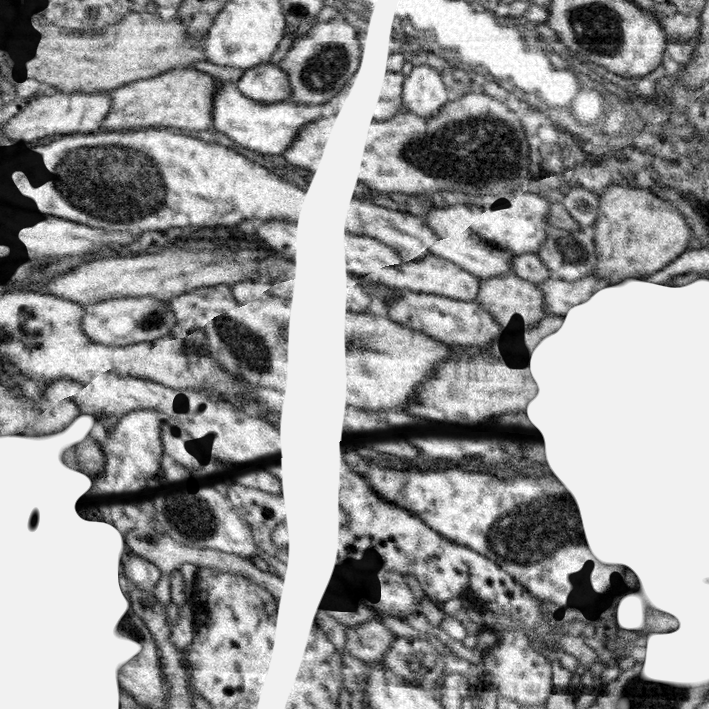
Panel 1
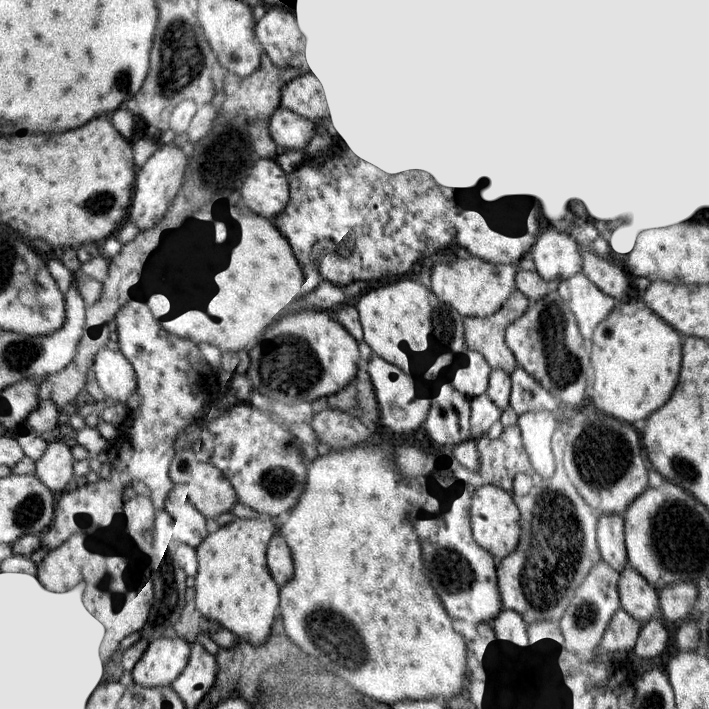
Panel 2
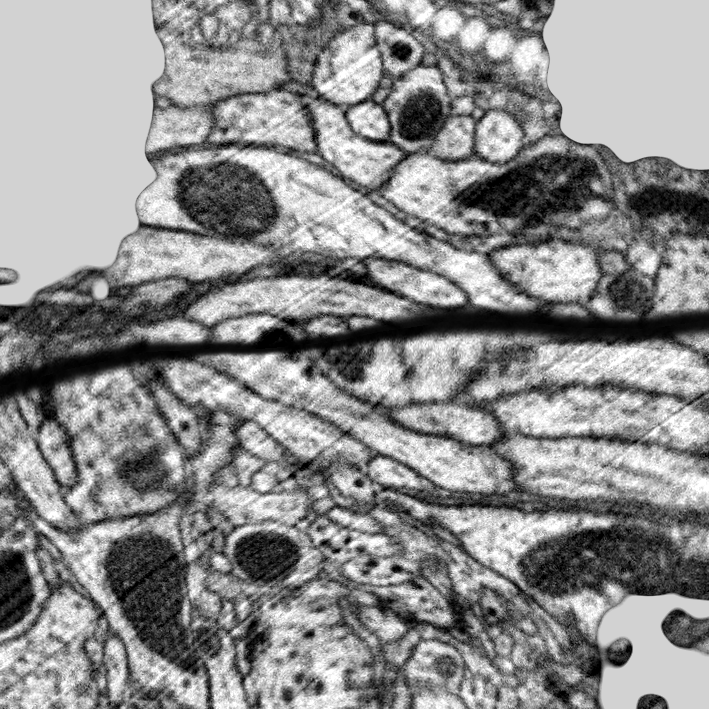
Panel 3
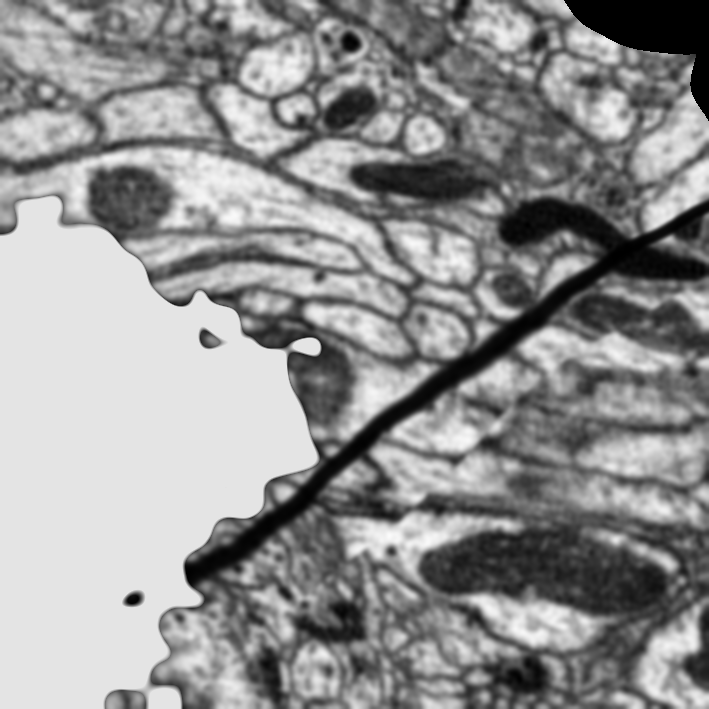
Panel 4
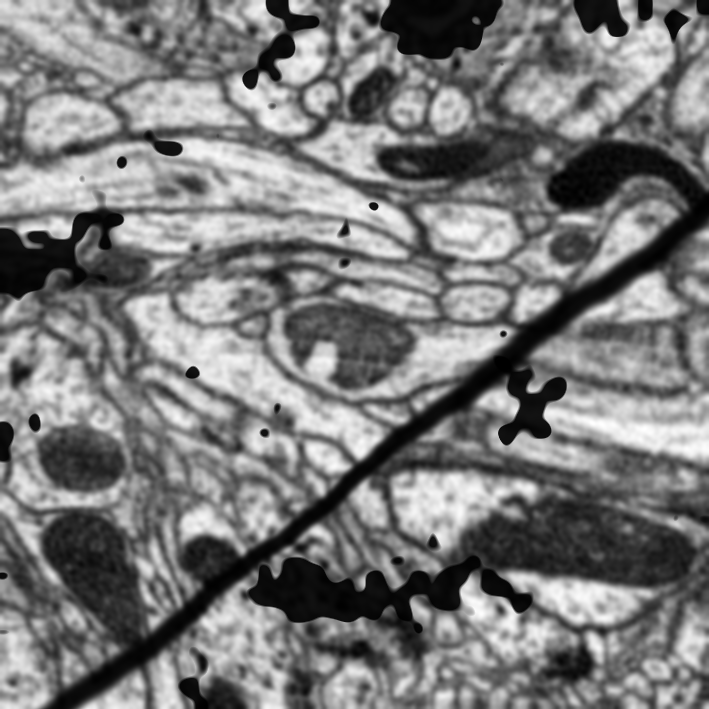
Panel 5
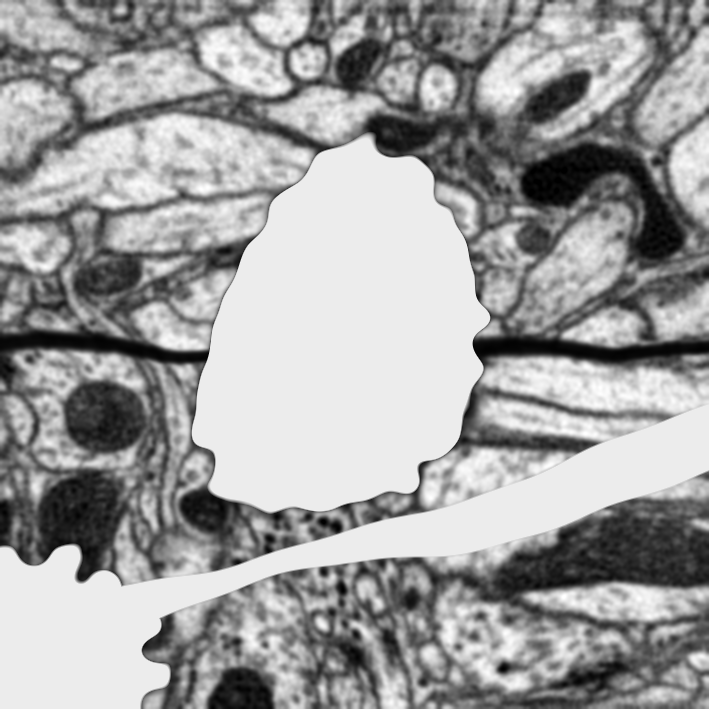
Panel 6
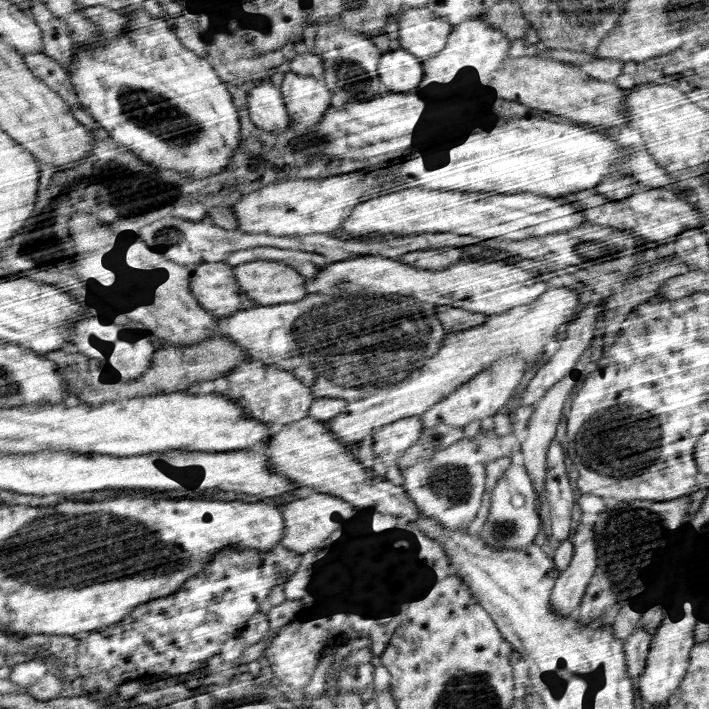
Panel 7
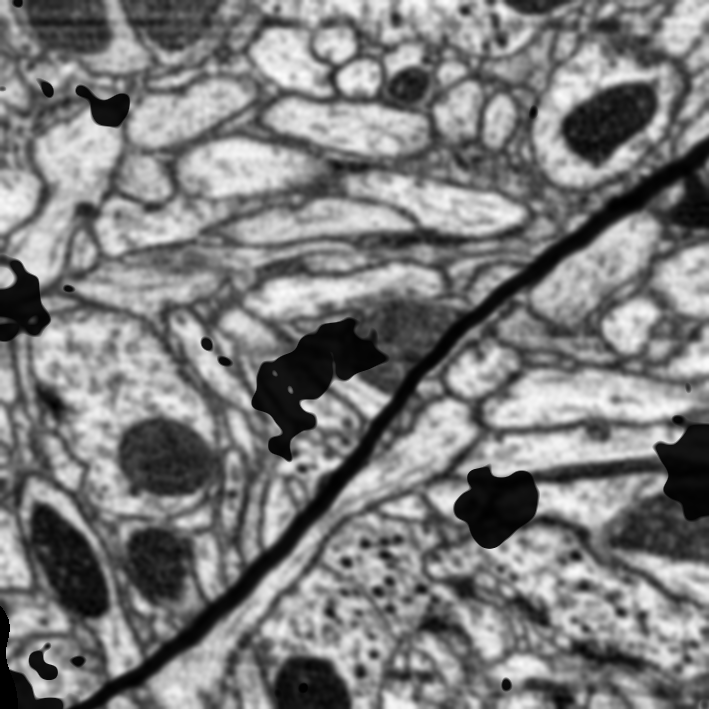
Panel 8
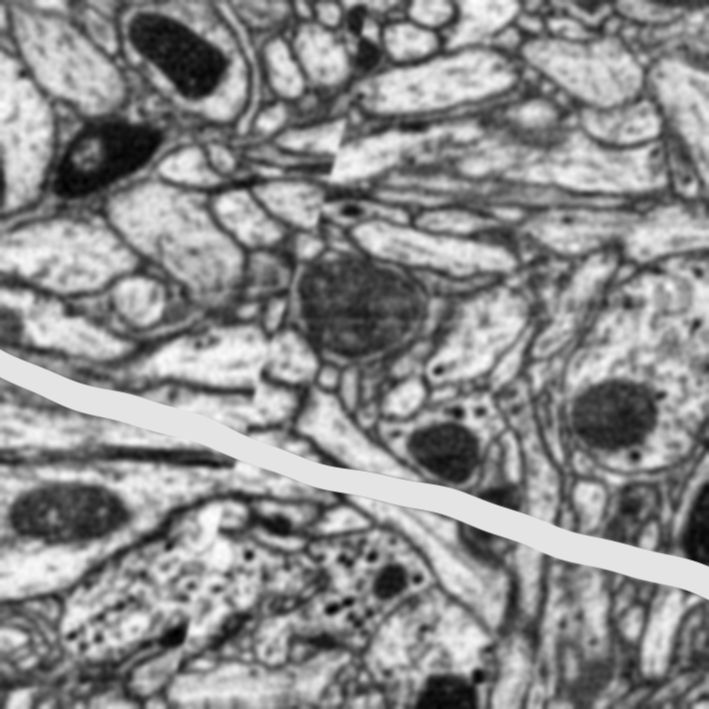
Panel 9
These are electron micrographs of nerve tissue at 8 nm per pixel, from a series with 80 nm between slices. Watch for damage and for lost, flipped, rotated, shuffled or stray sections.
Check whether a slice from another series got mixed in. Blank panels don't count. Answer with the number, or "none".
2

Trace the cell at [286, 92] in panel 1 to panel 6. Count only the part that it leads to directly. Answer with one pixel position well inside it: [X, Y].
[309, 62]

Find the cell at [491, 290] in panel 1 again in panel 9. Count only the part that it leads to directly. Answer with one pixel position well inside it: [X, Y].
[304, 204]

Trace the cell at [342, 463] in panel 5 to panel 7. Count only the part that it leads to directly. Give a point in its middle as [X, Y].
[392, 440]

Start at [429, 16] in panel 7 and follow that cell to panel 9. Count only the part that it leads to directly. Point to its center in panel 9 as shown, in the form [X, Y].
[430, 9]

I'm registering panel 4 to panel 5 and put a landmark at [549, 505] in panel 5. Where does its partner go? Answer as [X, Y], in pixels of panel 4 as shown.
[528, 535]

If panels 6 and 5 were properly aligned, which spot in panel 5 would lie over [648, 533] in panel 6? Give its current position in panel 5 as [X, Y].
[606, 520]

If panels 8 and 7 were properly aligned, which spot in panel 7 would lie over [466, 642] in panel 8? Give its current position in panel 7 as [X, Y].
[314, 656]

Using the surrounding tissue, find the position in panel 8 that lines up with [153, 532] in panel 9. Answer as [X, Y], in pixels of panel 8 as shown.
[616, 547]

